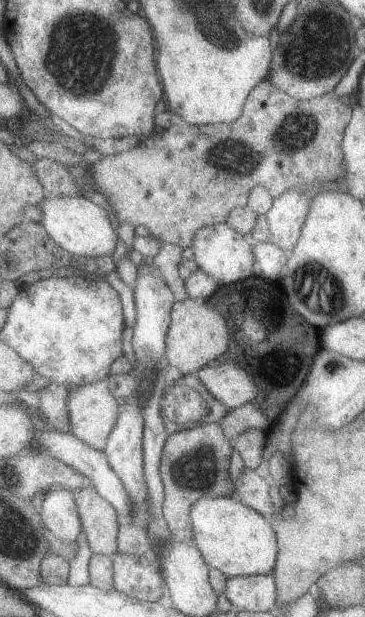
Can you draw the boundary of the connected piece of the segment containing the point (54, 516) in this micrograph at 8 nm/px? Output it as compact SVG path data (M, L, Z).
M51 489L45 499L43 519L49 533L61 541L75 541L81 535L81 517L77 509L77 497L71 489Z

